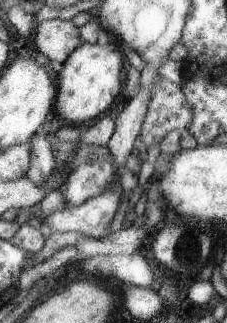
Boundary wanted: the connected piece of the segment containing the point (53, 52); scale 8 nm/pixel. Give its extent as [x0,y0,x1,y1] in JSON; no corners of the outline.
[34,19,85,64]

